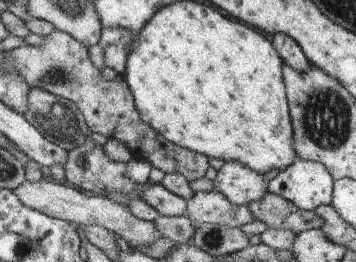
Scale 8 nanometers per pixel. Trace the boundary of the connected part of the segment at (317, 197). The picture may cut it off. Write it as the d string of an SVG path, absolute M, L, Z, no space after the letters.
M296 158L268 182L268 191L292 201L302 210L315 210L332 202L334 181L322 163Z

